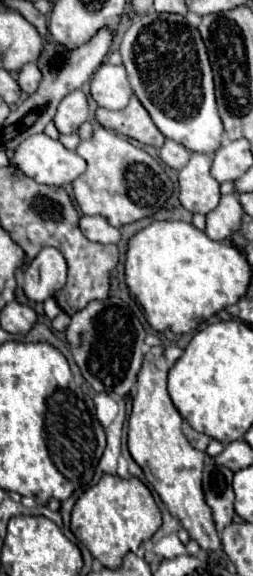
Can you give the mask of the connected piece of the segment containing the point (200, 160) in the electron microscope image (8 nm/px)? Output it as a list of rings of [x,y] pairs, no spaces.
[[[192,152],[188,164],[178,170],[178,200],[190,212],[208,214],[218,206],[220,184],[210,176],[212,158]]]

